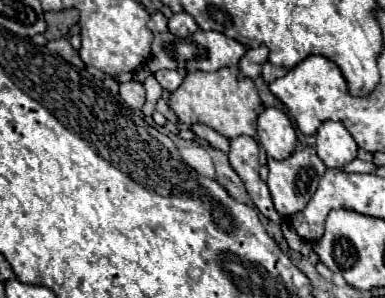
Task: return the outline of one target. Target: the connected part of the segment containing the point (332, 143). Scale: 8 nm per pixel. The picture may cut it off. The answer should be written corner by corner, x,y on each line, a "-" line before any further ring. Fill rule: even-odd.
324,121
316,131
316,153
326,167
344,167
356,159
358,145
340,121

